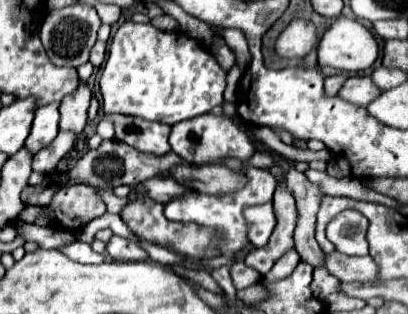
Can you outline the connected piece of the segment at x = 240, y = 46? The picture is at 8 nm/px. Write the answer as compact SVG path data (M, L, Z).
M223 28L223 38L227 42L227 46L233 50L235 58L237 58L237 66L241 70L247 68L249 64L249 50L247 50L247 42L245 42L245 36L241 34L241 30L233 30L233 28Z

